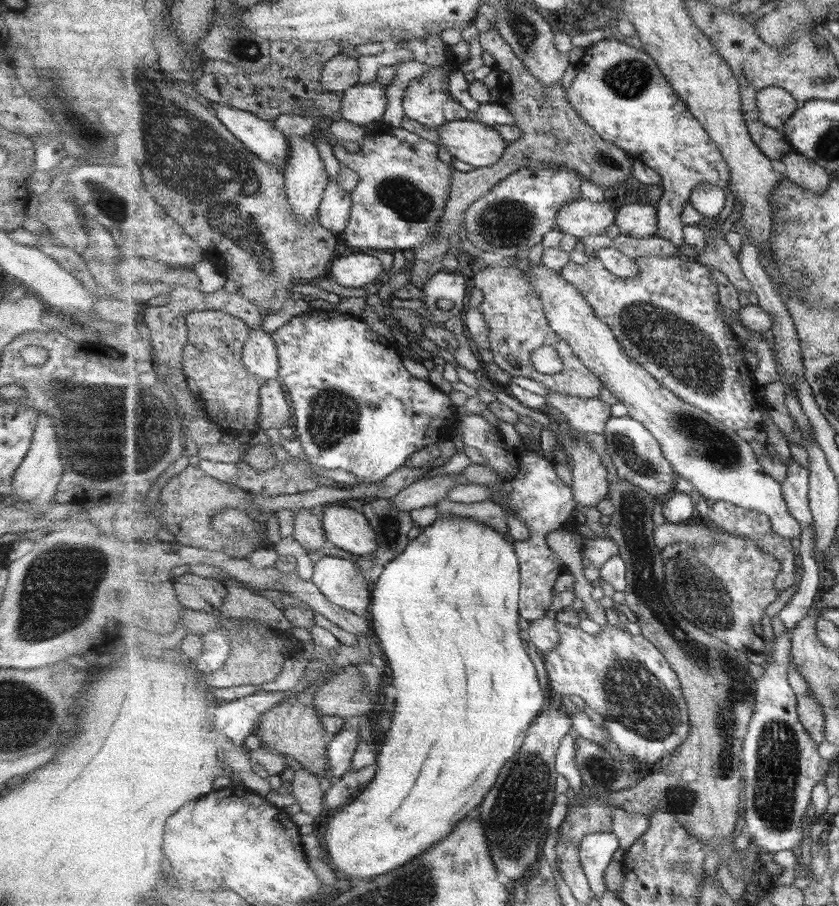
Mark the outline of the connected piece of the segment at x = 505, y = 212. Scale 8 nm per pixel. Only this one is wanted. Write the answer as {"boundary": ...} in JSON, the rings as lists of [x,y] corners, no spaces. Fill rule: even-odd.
{"boundary":[[[523,168],[471,204],[462,221],[462,234],[483,252],[495,252],[503,257],[527,257],[528,250],[541,244],[547,232],[556,231],[558,211],[579,197],[582,197],[582,177],[577,172],[569,168]]]}

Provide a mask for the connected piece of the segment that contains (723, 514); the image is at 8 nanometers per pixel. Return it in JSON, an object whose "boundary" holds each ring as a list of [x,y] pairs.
{"boundary":[[[726,500],[714,501],[710,505],[711,508],[706,518],[710,524],[734,535],[751,537],[753,541],[757,541],[757,545],[763,551],[771,553],[771,555],[781,561],[782,572],[776,579],[775,588],[787,590],[789,586],[793,586],[795,580],[799,580],[803,571],[800,567],[799,552],[795,550],[793,540],[785,538],[775,531],[770,516],[767,516],[765,513],[743,508],[736,504],[731,504],[731,502]]]}

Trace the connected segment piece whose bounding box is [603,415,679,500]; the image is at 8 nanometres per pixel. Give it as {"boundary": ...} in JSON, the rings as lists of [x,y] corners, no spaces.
{"boundary":[[[628,415],[611,416],[603,435],[607,444],[606,453],[612,459],[621,478],[639,486],[643,491],[649,492],[655,500],[663,499],[669,492],[673,492],[675,480],[679,475],[663,454],[661,443],[657,437],[642,422]]]}

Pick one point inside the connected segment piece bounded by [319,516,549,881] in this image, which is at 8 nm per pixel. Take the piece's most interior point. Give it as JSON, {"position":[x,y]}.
{"position":[446,614]}

